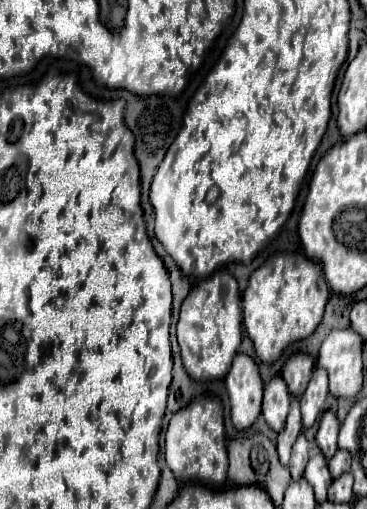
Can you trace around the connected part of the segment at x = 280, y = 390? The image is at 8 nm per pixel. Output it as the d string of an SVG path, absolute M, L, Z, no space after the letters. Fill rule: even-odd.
M278 374L264 384L262 414L272 430L278 432L282 428L288 416L288 406L290 406L290 394L288 394L284 378Z

